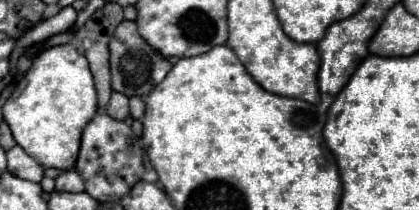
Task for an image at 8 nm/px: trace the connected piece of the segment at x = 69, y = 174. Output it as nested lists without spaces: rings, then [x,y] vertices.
[[[70,169],[70,171],[64,171],[56,177],[56,191],[70,191],[70,193],[80,193],[84,191],[84,181],[82,177]]]

